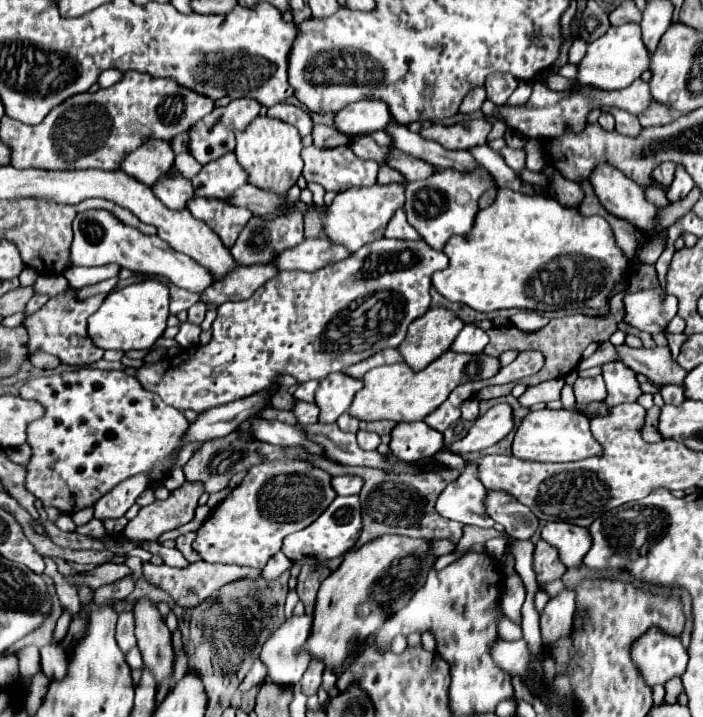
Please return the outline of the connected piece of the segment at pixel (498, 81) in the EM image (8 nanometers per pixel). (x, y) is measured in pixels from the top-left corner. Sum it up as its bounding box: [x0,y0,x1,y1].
[485,73,519,105]

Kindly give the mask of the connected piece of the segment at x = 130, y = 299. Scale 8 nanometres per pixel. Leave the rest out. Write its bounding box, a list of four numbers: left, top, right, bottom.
[89,279,169,349]

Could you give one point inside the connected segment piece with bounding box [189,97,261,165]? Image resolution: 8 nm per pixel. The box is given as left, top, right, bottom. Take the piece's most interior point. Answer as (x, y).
(210, 138)

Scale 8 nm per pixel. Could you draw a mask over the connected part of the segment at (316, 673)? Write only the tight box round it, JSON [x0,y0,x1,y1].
[301,659,325,697]

